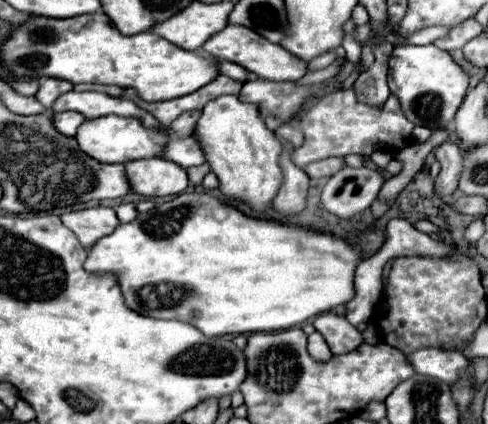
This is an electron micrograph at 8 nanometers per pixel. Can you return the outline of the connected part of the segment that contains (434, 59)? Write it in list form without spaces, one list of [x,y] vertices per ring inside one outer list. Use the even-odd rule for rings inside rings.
[[[435,44],[427,46],[395,46],[389,56],[389,90],[397,96],[403,114],[417,126],[427,126],[431,130],[451,126],[455,120],[455,110],[461,106],[469,86],[469,76],[453,62],[451,54],[439,50]]]

